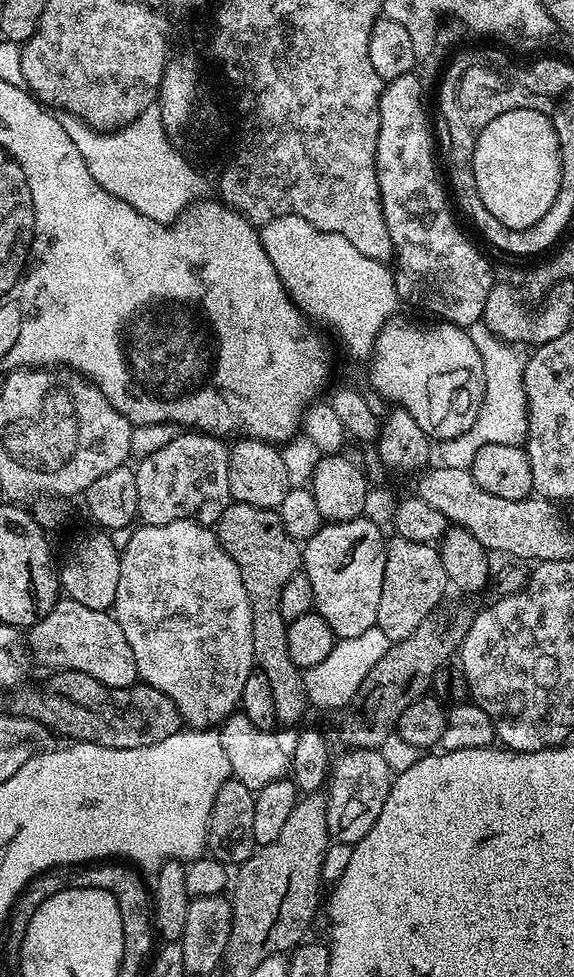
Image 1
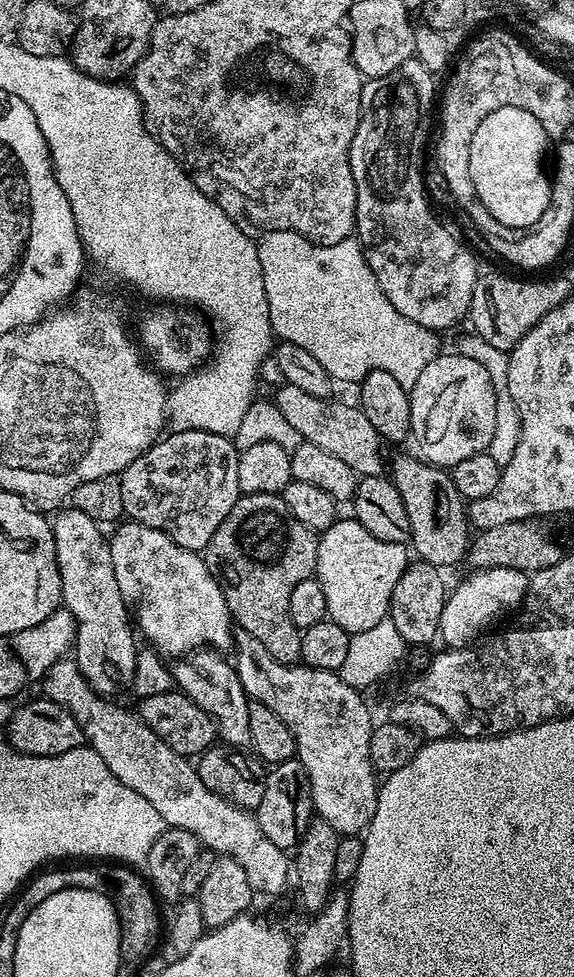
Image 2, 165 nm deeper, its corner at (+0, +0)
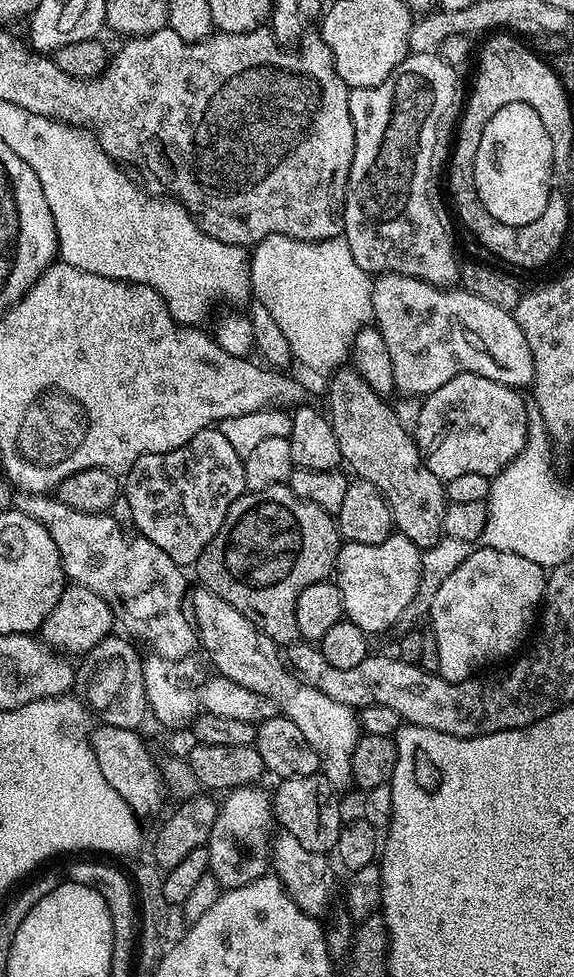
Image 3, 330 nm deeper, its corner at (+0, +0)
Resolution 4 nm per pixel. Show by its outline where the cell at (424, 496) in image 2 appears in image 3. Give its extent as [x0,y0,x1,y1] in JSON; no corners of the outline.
[326,366,445,550]

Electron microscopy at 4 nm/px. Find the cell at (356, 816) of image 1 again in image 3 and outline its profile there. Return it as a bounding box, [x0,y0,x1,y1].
[190,586,362,790]

